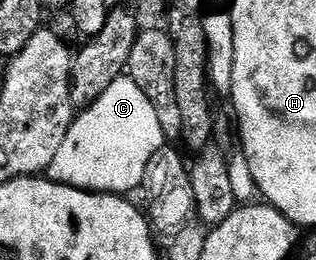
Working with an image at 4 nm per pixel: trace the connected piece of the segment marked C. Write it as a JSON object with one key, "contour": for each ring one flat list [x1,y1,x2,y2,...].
{"contour":[[129,76,115,79,101,92,58,144,45,176,54,184,70,185,85,191,131,194,129,192,141,188,147,162,158,149,166,145,167,137,161,126,160,111,145,89]]}

